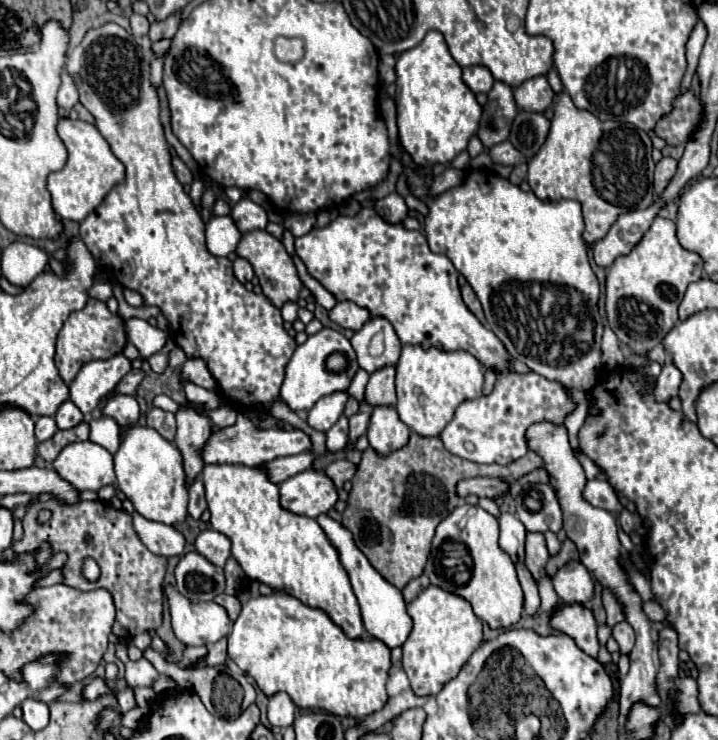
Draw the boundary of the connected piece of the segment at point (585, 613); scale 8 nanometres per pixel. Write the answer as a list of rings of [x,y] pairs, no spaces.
[[[561,604],[549,618],[549,626],[573,638],[585,654],[593,654],[589,652],[589,640],[597,640],[597,620],[593,610],[583,604]]]

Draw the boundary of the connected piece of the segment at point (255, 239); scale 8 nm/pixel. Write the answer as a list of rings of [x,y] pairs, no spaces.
[[[253,230],[253,232],[247,232],[239,246],[237,246],[237,254],[241,258],[247,258],[255,270],[255,276],[259,278],[259,284],[261,284],[261,290],[263,294],[271,300],[271,304],[275,308],[281,308],[285,302],[297,302],[299,298],[299,292],[303,288],[303,282],[299,280],[299,274],[297,274],[297,268],[291,260],[291,256],[287,254],[285,246],[281,240],[273,238],[269,232],[265,230]]]

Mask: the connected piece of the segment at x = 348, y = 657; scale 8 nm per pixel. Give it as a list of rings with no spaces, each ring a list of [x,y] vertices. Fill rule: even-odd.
[[[285,592],[253,596],[243,604],[237,622],[233,624],[233,632],[229,634],[229,658],[255,678],[257,686],[267,696],[283,690],[299,708],[325,710],[347,718],[365,718],[381,710],[389,698],[385,690],[391,668],[389,646],[371,636],[349,638],[323,610],[311,608]]]

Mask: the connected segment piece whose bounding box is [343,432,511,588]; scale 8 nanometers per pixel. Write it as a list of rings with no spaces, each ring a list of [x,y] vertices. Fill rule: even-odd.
[[[411,432],[403,448],[393,450],[389,456],[367,448],[353,478],[353,490],[343,512],[343,526],[353,532],[355,544],[363,550],[371,566],[389,584],[403,588],[409,580],[423,574],[435,526],[457,506],[455,482],[475,476],[509,480],[511,470],[501,464],[477,464],[453,456],[439,438],[419,436],[415,432]]]

